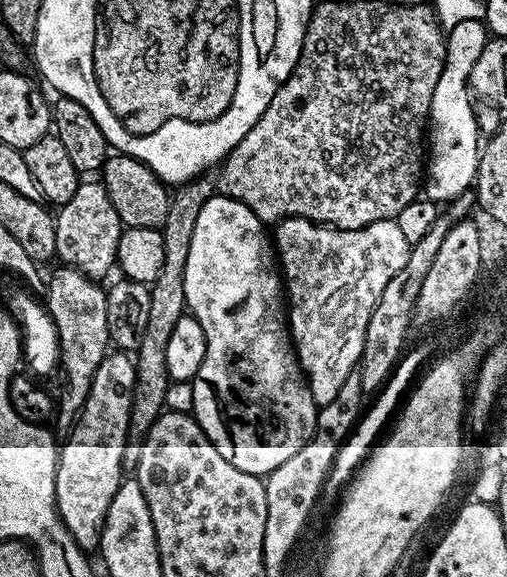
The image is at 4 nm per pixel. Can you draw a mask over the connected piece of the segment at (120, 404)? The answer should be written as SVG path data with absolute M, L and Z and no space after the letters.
M107 353L100 361L96 373L92 377L92 385L88 389L88 397L84 401L74 426L69 428L66 444L61 444L58 452L58 468L54 482L54 504L58 506L58 515L63 525L72 533L72 537L82 550L87 553L97 552L102 546L104 521L108 517L108 505L112 505L112 497L116 497L116 489L124 481L122 462L124 449L130 439L130 410L134 400L134 382L136 381L136 363L129 354Z

